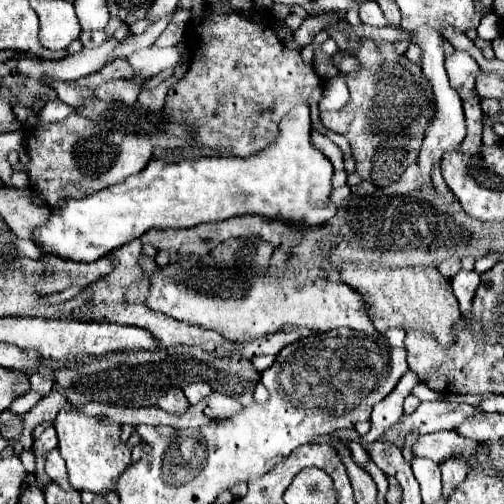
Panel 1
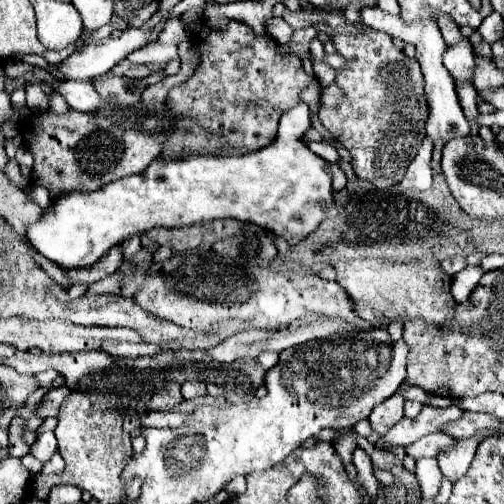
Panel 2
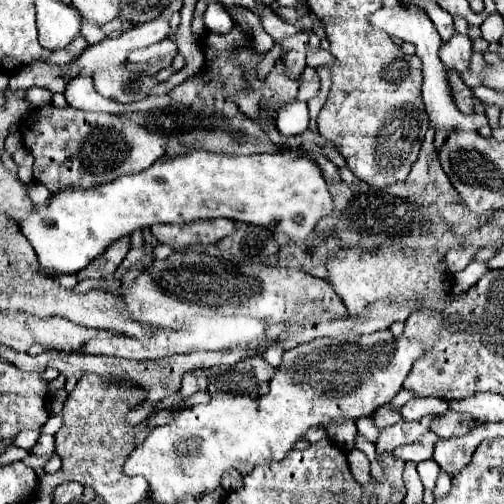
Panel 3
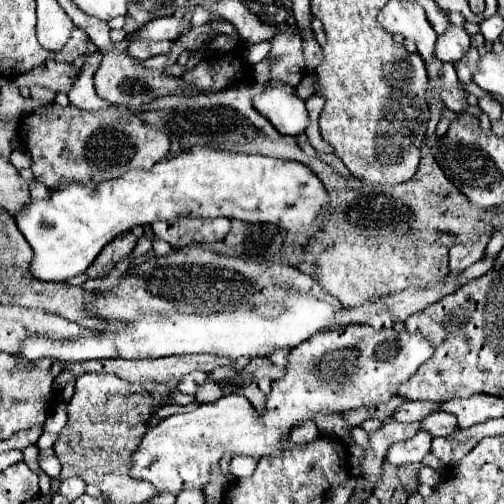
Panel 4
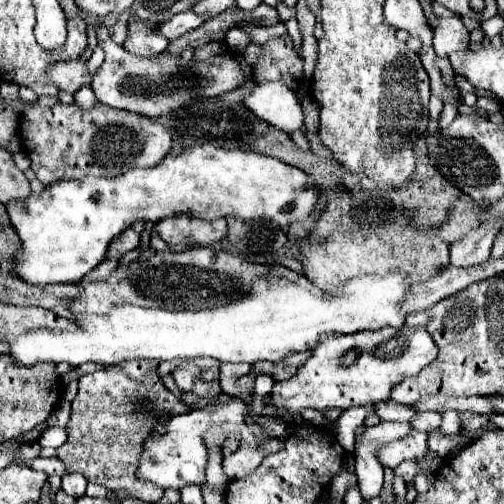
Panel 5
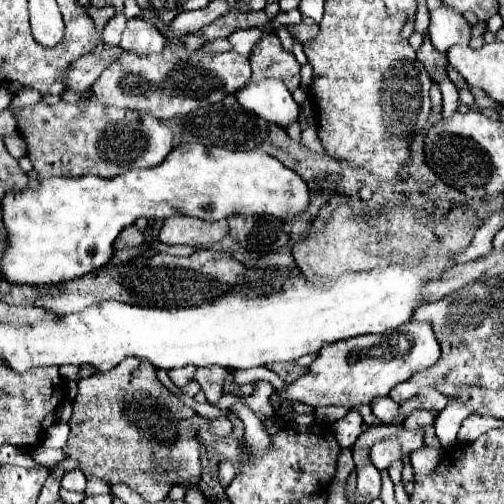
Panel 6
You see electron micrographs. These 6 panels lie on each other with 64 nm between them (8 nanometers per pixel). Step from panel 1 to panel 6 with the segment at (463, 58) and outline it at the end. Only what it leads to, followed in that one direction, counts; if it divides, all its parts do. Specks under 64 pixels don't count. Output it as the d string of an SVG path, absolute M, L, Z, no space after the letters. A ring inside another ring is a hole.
M440 4L436 10L430 12L428 34L432 38L434 48L440 52L446 52L454 44L470 42L472 24L468 24L462 14L448 8L448 4Z

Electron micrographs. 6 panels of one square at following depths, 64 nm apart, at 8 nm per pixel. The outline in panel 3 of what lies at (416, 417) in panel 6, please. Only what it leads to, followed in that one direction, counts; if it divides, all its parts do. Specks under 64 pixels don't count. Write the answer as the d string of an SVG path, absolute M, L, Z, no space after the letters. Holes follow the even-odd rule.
M448 410L442 416L434 416L432 420L432 432L438 434L440 438L452 438L452 436L462 436L466 434L472 426L476 426L478 422L472 422L466 414L458 414L454 410Z

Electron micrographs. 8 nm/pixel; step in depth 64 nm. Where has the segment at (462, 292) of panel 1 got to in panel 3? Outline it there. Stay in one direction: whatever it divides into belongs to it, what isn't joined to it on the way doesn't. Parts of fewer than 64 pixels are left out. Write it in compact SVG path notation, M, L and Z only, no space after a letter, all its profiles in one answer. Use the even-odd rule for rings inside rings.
M472 262L462 272L454 274L454 288L452 288L452 292L464 292L464 290L468 290L470 286L474 286L480 280L480 276L486 270L488 270L486 262Z

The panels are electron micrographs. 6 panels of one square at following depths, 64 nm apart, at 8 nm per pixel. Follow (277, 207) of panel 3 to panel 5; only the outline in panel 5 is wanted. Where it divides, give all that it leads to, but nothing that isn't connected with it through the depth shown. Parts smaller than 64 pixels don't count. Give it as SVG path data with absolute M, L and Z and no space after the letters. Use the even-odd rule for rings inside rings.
M210 144L190 146L178 156L168 154L154 168L132 168L116 178L84 176L82 180L58 180L46 186L40 194L30 194L24 200L12 200L12 204L6 204L10 222L20 238L20 252L16 252L14 258L14 274L28 284L72 284L82 280L90 270L104 262L112 238L130 228L136 220L160 222L176 214L190 214L204 220L216 220L222 216L238 216L242 220L268 218L280 226L288 226L296 220L306 220L316 200L318 192L308 174L276 158L256 152L224 150Z

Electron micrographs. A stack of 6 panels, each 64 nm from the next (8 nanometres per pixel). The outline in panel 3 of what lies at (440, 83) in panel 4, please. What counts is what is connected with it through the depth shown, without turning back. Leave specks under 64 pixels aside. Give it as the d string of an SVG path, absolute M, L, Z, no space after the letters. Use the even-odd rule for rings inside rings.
M448 68L448 82L450 82L450 90L452 90L452 98L454 104L460 112L464 114L472 114L472 90L462 82L462 78L458 76L458 72Z

